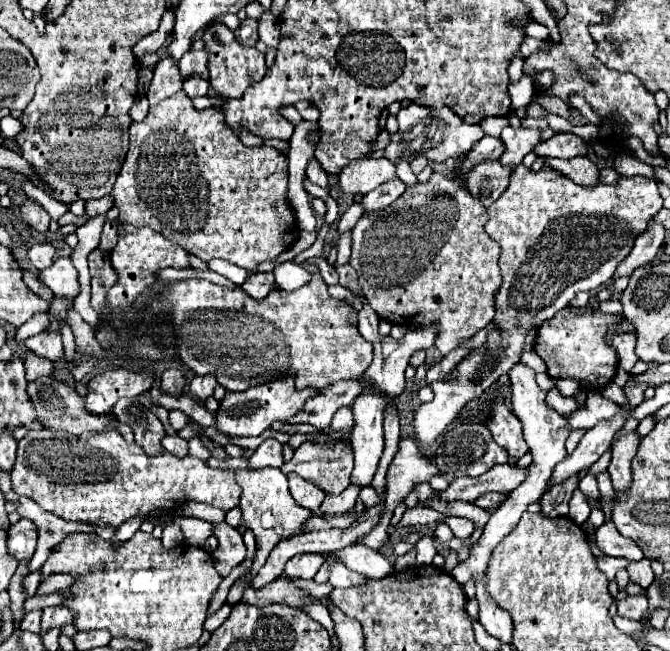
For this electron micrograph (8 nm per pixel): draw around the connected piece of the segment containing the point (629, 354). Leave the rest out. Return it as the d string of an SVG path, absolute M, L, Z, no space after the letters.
M614 325L608 333L606 333L606 341L608 345L614 347L616 355L618 355L618 363L622 369L626 369L630 373L630 369L634 367L634 363L638 361L634 347L636 347L636 337L630 331L622 331L622 325Z

